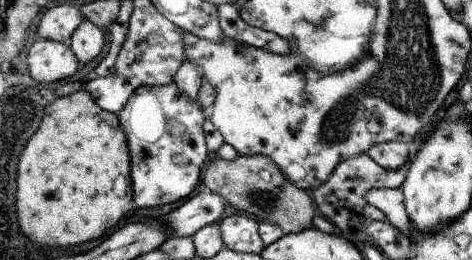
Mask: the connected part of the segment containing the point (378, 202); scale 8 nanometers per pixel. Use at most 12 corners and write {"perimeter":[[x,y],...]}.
{"perimeter":[[380,188],[365,195],[387,220],[411,240],[412,222],[403,192]]}

